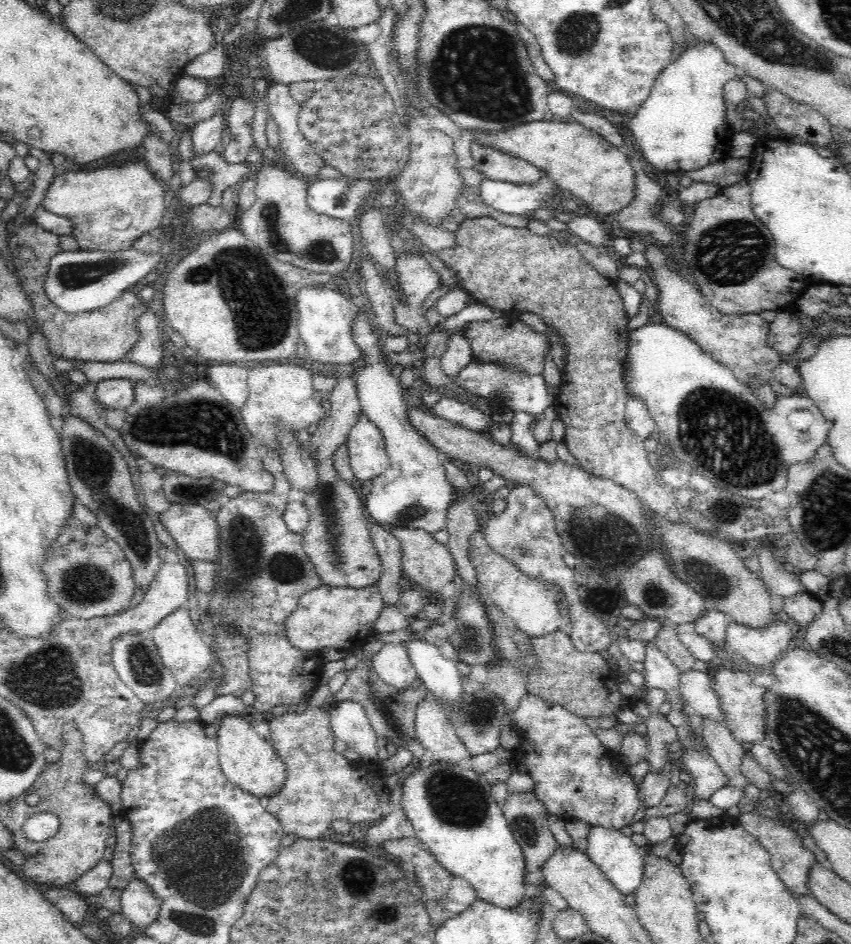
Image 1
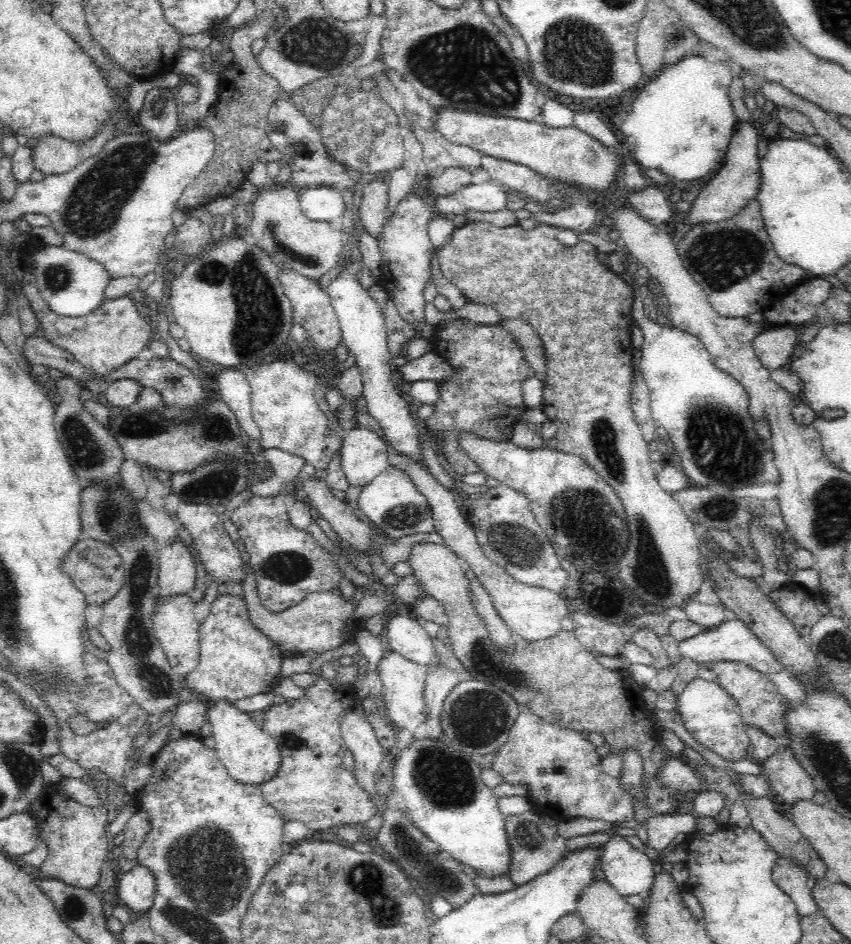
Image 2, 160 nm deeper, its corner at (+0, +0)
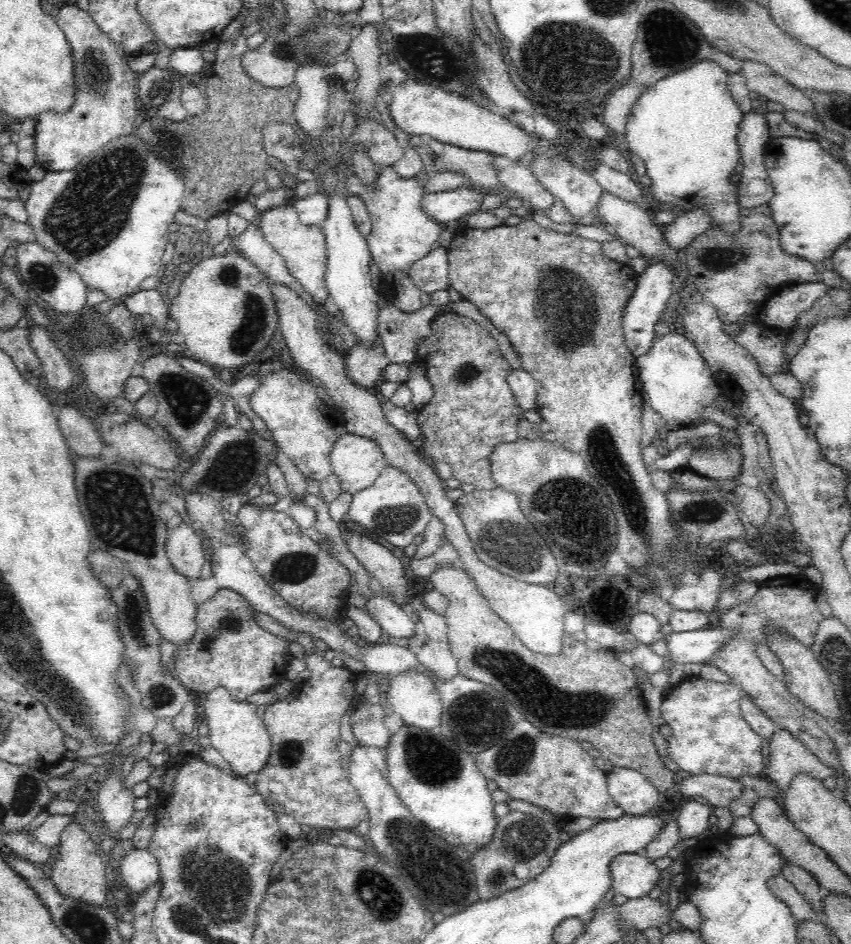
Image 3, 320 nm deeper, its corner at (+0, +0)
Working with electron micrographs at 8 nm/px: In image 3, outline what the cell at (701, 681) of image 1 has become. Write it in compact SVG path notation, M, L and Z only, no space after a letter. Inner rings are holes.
M695 676L663 692L661 716L672 728L670 739L666 739L667 757L676 763L681 775L708 774L738 780L745 776L765 777L766 744L743 717L739 705L741 691L732 682L724 684Z

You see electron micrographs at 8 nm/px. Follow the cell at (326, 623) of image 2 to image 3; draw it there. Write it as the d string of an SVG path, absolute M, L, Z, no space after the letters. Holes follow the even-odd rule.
M316 637L313 639L316 643L316 653L306 657L307 668L311 672L309 679L298 685L285 700L267 705L261 710L264 727L271 738L271 748L268 760L260 768L254 784L256 792L260 793L264 800L272 798L276 804L284 808L284 812L292 815L299 825L346 830L356 827L368 818L368 810L359 792L352 786L349 774L340 765L342 757L338 751L341 741L340 717L350 706L350 701L357 700L355 688L359 675L348 668L330 665L330 661L326 661L326 643Z

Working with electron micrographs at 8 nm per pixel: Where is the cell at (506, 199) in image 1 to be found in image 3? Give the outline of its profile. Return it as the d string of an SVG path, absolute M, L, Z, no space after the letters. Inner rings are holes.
M469 185L432 194L424 192L420 198L420 209L428 218L444 225L478 208L483 193Z

